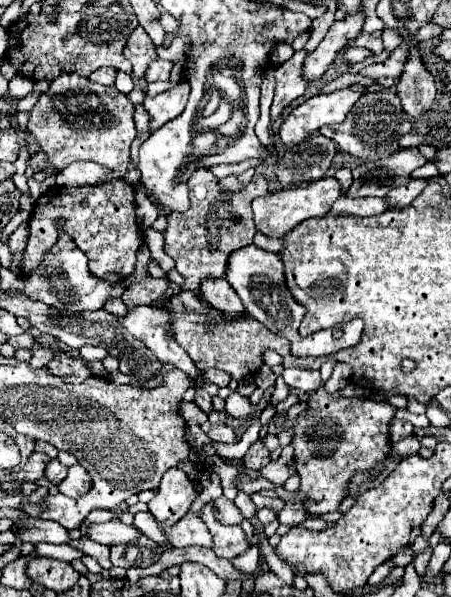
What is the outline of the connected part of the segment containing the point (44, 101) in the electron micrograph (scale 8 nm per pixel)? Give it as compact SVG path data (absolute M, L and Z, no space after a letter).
M65 73L51 83L47 95L39 97L27 129L35 135L47 153L49 165L57 171L63 171L75 161L93 161L109 169L105 181L125 179L129 171L129 145L137 135L133 103L115 87L103 87L75 73Z

